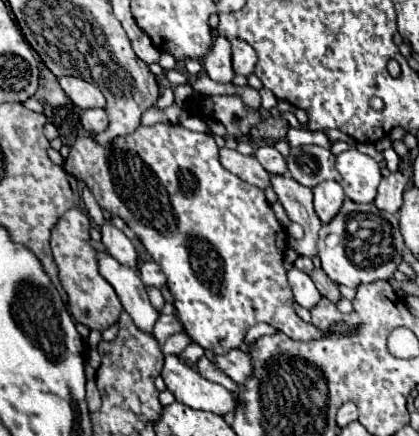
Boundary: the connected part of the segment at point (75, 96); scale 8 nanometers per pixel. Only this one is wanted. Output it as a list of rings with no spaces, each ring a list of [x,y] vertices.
[[[60,77],[60,87],[64,89],[64,93],[70,97],[70,101],[74,105],[78,105],[80,109],[92,109],[92,107],[104,107],[106,99],[100,93],[100,89],[84,79],[78,77]]]

